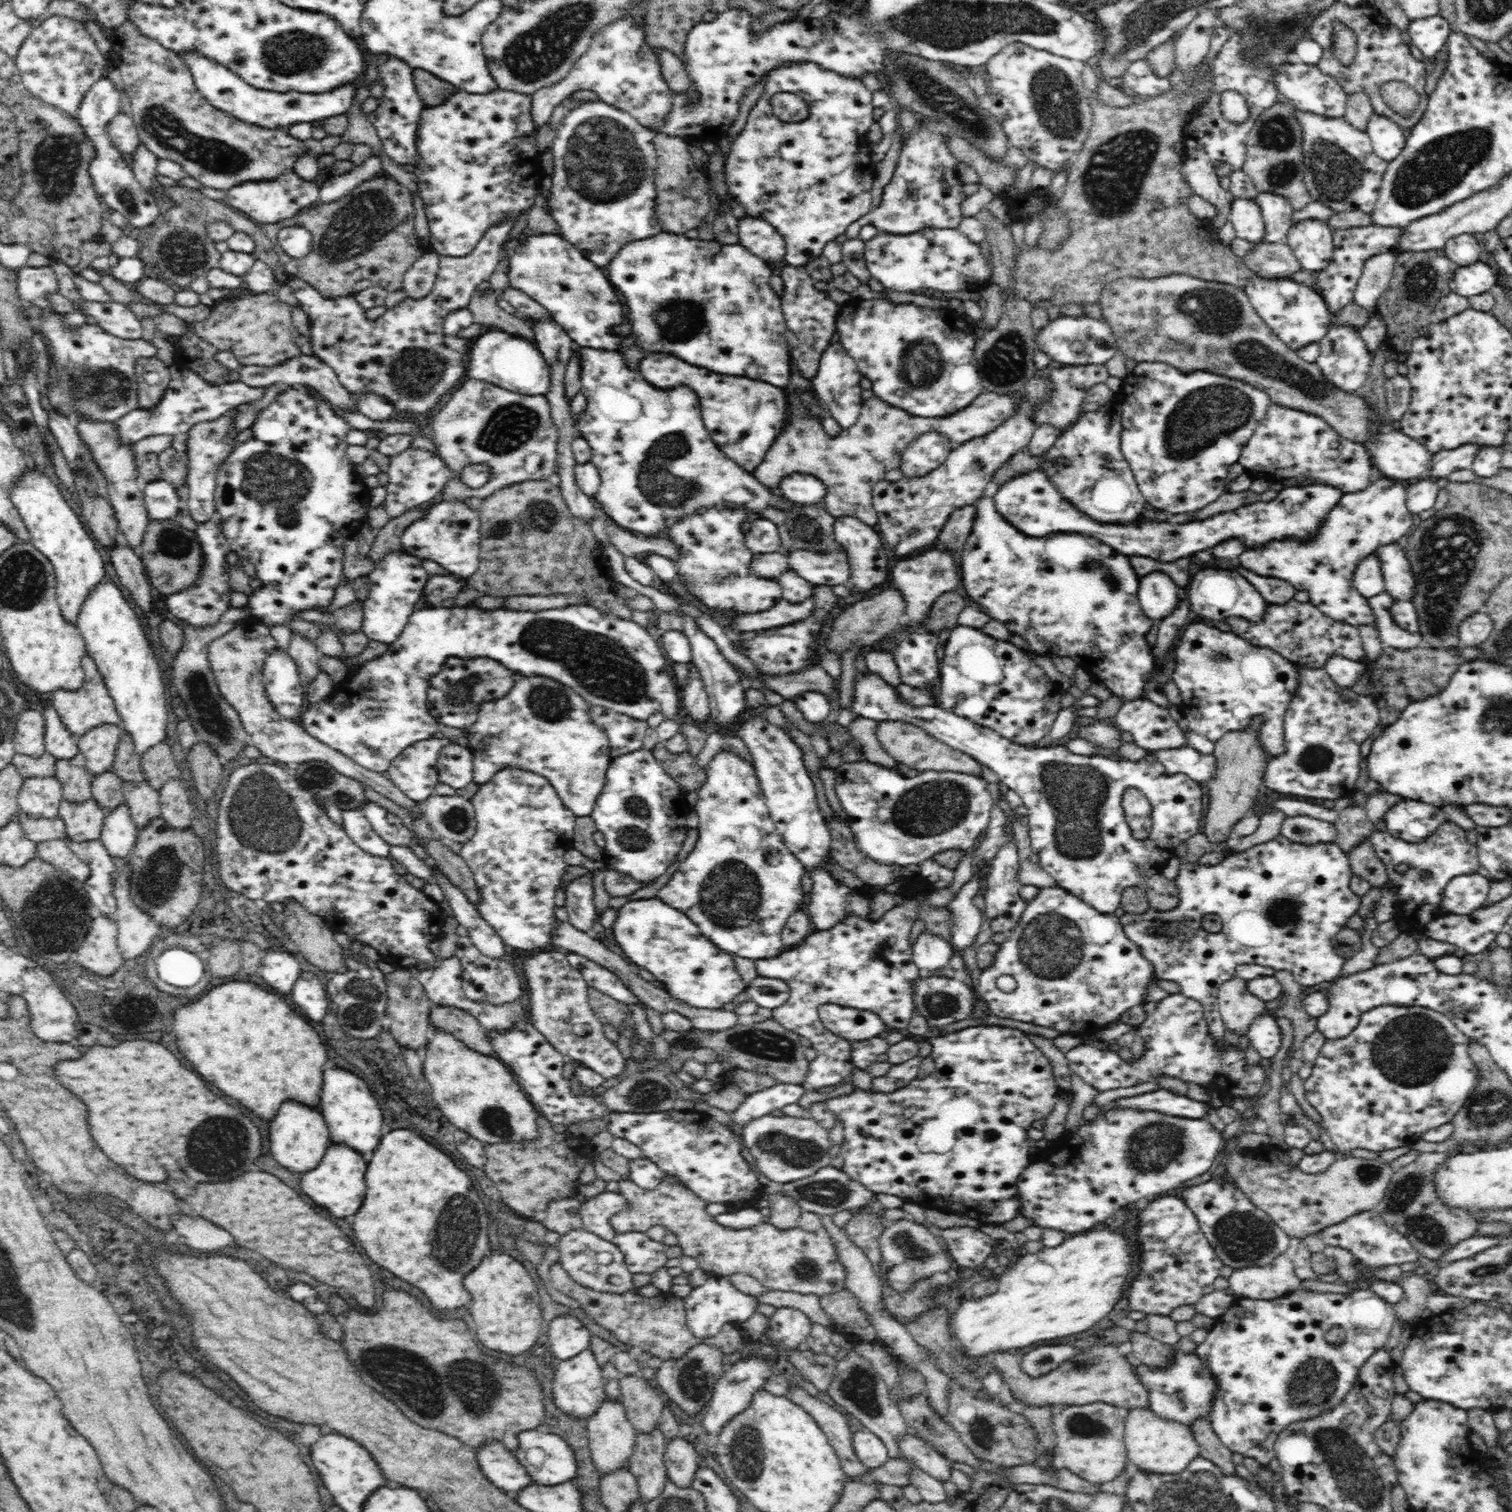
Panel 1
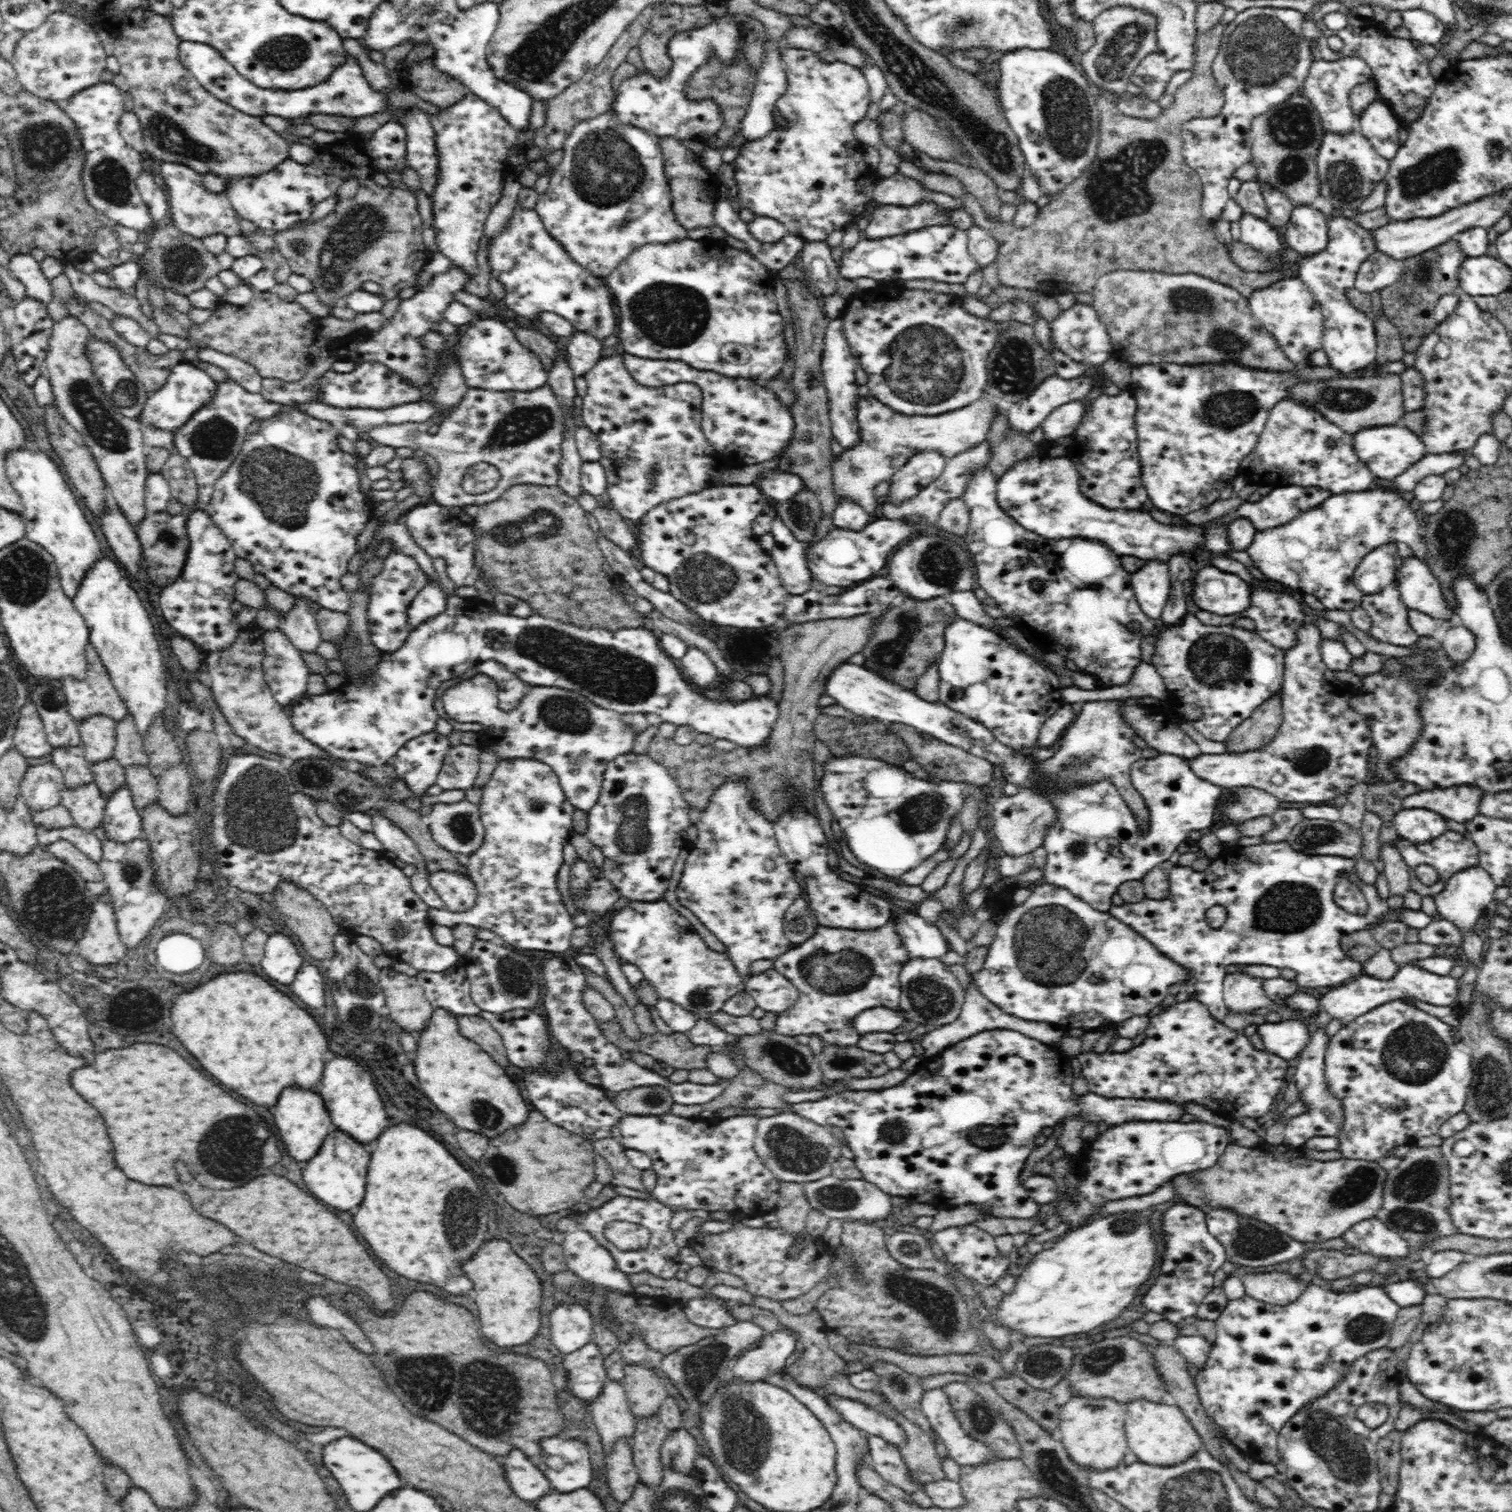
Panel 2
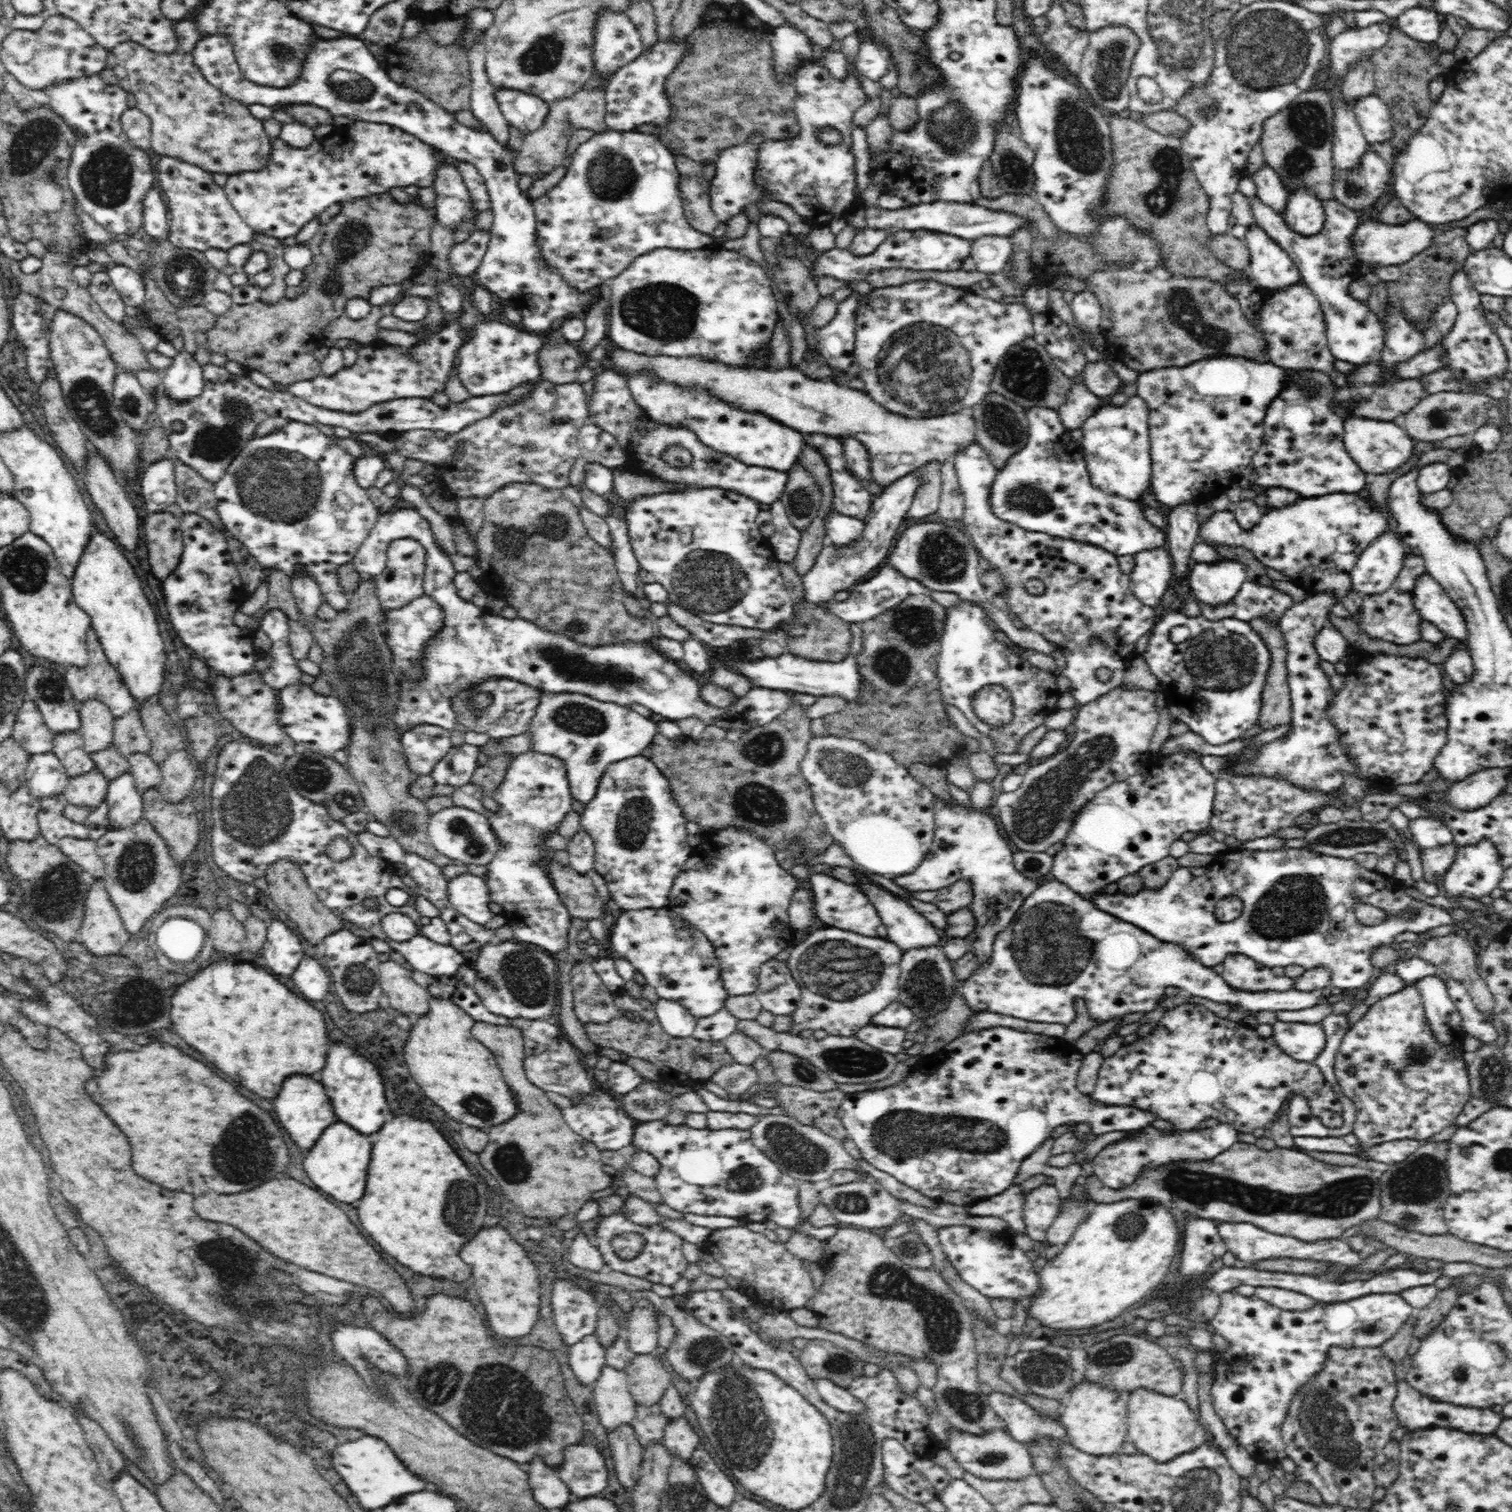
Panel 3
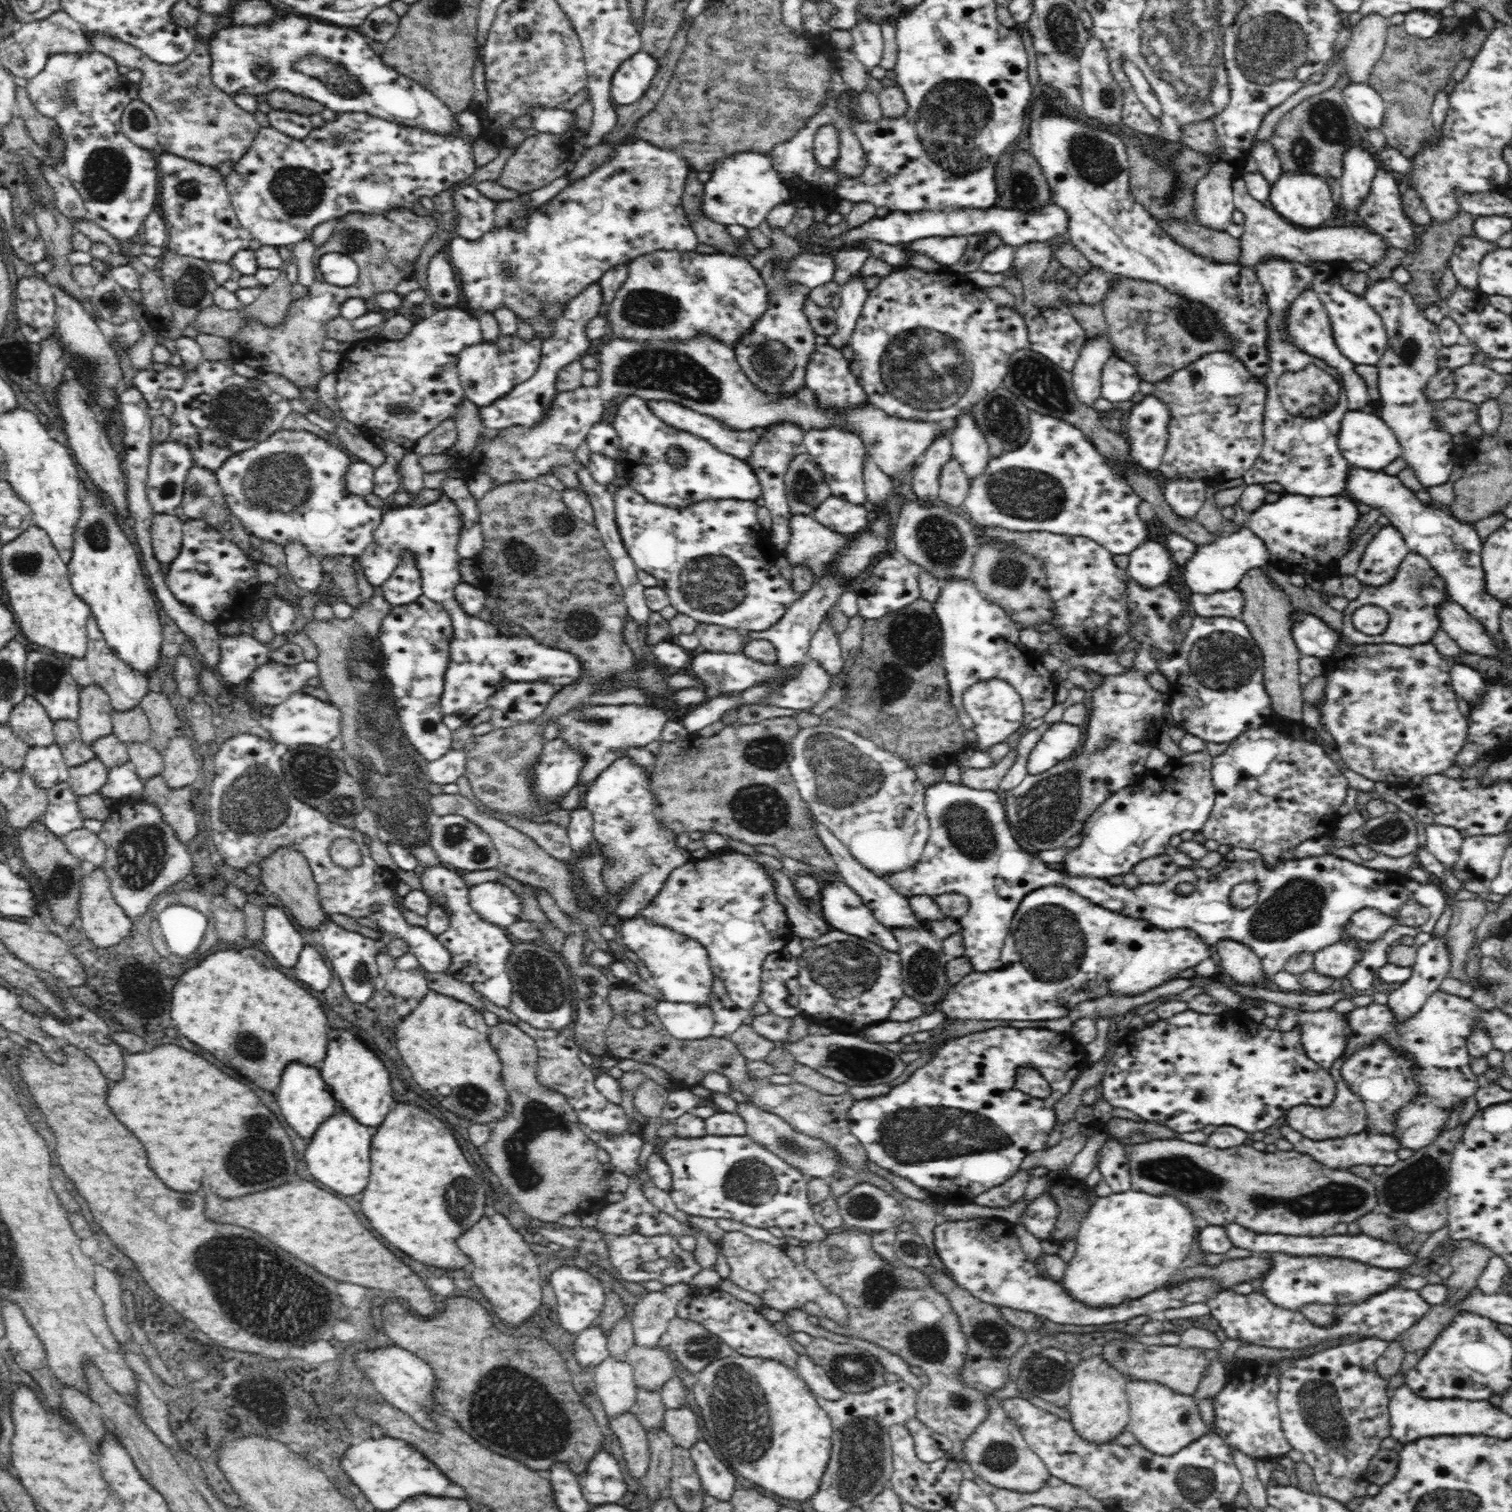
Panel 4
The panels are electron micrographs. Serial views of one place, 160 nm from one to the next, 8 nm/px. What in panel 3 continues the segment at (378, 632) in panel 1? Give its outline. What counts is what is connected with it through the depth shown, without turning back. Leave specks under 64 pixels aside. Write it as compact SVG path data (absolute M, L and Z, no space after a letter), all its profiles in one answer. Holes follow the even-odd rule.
M398 539L389 544L384 570L375 578L376 594L382 612L402 608L419 596L425 595L423 587L425 558L425 548L417 540Z

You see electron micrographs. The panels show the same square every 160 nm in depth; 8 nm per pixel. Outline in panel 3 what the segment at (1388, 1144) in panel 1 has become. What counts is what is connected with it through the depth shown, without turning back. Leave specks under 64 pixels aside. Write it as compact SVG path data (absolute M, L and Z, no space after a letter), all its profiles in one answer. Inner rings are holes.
M1415 982L1406 985L1401 991L1381 998L1370 1006L1361 1019L1345 1033L1335 1056L1335 1079L1356 1107L1353 1133L1364 1151L1394 1140L1427 1142L1433 1134L1438 1134L1453 1124L1472 1097L1466 1061L1468 1055L1459 1043L1438 1043L1426 1022L1422 999Z

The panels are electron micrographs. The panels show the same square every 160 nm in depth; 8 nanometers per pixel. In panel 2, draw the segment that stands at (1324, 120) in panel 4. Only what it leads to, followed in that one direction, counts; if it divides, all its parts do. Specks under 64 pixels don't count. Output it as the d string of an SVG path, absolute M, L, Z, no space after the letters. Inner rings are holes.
M1294 94L1277 107L1253 119L1251 131L1251 161L1256 167L1256 179L1282 192L1293 207L1311 205L1320 196L1320 177L1316 164L1323 134L1326 132L1311 100Z

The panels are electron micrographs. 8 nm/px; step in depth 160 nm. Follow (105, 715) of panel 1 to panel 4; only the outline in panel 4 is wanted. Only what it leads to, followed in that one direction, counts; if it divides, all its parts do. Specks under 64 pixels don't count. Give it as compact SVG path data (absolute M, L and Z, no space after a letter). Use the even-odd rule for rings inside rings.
M93 615L87 620L87 633L89 643L87 644L86 656L80 659L73 657L67 659L67 666L70 675L74 677L74 681L82 689L91 685L98 685L98 687L104 689L110 697L111 705L119 712L138 707L140 701L149 692L149 676L134 671L130 665L116 657L116 654L112 652L110 646L105 642L104 635L98 628L98 623Z

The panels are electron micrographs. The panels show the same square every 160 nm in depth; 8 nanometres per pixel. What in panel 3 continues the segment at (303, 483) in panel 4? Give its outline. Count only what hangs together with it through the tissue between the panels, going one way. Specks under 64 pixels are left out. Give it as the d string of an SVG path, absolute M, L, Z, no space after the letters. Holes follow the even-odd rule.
M290 421L280 430L247 441L244 448L235 455L233 462L229 465L224 476L213 484L214 496L217 500L216 510L218 511L221 523L236 540L239 540L246 547L246 550L256 559L256 562L263 569L276 568L277 570L281 570L290 579L292 579L292 574L296 574L296 572L305 572L318 585L323 600L328 602L338 612L344 610L349 605L350 594L344 593L344 589L338 584L338 573L336 572L342 564L352 562L358 547L366 540L369 530L374 526L376 519L380 515L380 512L374 507L372 500L366 495L366 489L360 487L358 481L356 481L356 477L354 477L354 462L355 459L346 450L336 445L333 439L320 432L316 424L311 425L298 421Z

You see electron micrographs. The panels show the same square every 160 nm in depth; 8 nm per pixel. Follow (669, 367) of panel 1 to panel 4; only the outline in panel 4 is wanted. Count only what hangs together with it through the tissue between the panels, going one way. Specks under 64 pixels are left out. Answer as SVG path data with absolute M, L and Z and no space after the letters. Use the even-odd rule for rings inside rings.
M647 400L646 404L649 409L657 416L662 422L677 428L678 430L690 432L696 436L708 440L713 444L714 448L724 452L726 455L734 456L740 460L746 461L751 456L754 449L754 444L758 442L758 438L762 436L762 432L766 432L766 427L753 428L748 431L734 431L730 427L726 427L726 423L706 414L700 414L682 404L675 403L674 401L667 400Z

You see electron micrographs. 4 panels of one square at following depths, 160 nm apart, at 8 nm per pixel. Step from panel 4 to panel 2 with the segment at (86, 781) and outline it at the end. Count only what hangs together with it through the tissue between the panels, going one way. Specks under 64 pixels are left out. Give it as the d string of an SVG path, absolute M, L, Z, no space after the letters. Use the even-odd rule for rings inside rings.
M95 782L78 787L62 790L61 807L70 811L74 827L90 832L103 822L108 798L102 795Z

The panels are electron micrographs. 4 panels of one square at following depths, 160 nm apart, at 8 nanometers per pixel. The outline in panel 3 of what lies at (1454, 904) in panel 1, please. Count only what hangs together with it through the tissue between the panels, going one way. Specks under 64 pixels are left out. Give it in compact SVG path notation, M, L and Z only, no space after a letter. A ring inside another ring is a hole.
M1488 839L1480 840L1476 844L1466 844L1459 846L1454 856L1454 862L1446 870L1444 876L1444 891L1448 900L1456 902L1460 896L1464 898L1480 898L1488 896L1494 888L1499 887L1500 879L1503 875L1503 868L1499 861L1499 853L1496 846L1490 844ZM1449 978L1445 983L1450 999L1453 1000L1453 1003L1461 1014L1463 1033L1470 1034L1470 1036L1477 1038L1482 1043L1494 1043L1496 1038L1498 1038L1496 1028L1484 1016L1484 1013L1476 1008L1464 984L1453 978Z

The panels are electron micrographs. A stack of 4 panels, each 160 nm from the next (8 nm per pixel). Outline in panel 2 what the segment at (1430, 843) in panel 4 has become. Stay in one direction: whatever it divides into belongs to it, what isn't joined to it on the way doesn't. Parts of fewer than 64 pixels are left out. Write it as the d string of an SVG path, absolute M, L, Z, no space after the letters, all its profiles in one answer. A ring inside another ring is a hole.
M1401 808L1393 820L1399 837L1416 844L1430 842L1448 830L1447 819L1427 808Z

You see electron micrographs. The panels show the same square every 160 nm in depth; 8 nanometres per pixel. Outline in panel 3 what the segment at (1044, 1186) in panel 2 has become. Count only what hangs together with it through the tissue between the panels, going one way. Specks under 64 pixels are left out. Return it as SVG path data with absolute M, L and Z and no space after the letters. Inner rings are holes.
M1219 1123L1214 1128L1194 1128L1172 1132L1162 1132L1148 1125L1140 1132L1130 1133L1128 1140L1108 1144L1091 1162L1094 1175L1108 1188L1122 1190L1131 1186L1147 1169L1171 1164L1175 1161L1210 1160L1238 1142L1238 1132L1230 1124ZM1054 1186L1036 1187L1033 1193L1025 1196L1024 1223L1026 1223L1026 1233L1040 1245L1045 1242L1044 1230L1050 1228L1051 1222L1060 1212L1060 1197Z

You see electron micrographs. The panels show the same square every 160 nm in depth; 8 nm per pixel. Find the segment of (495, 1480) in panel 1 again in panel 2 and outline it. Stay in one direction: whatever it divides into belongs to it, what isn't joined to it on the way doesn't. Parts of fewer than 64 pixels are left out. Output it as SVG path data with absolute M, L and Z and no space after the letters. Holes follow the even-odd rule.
M512 1450L512 1452L499 1458L498 1461L503 1468L505 1480L507 1480L509 1487L519 1499L536 1502L545 1494L554 1492L549 1480L545 1477L545 1473L521 1450Z

